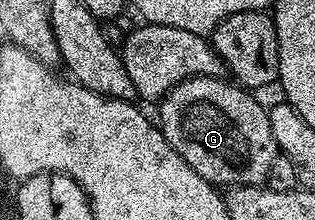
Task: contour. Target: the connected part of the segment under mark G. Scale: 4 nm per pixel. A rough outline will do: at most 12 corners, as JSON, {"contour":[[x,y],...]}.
{"contour":[[192,76],[159,130],[211,184],[263,185],[268,108],[231,79]]}

